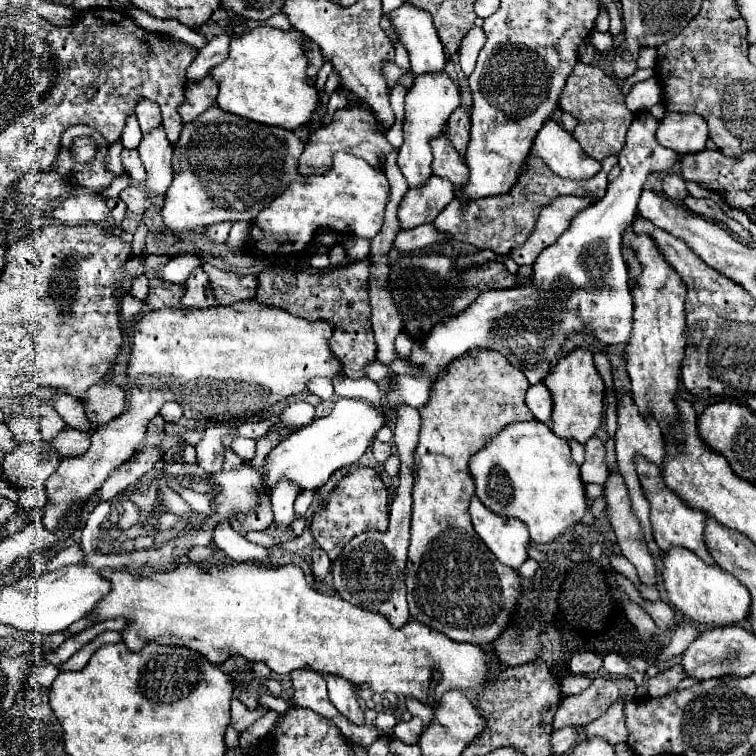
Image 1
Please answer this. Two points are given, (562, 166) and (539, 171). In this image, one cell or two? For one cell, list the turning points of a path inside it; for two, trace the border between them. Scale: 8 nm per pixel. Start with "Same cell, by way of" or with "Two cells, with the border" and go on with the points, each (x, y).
Two cells, with the border (531, 156), (539, 157), (542, 161), (545, 161), (545, 164), (557, 176), (566, 179), (593, 179), (596, 175), (600, 174), (602, 168), (600, 161)

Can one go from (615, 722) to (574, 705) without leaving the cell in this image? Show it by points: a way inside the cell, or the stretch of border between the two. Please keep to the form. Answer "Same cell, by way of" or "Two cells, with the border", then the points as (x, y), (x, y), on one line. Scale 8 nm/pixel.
Two cells, with the border (585, 726), (586, 723), (599, 718), (613, 702), (618, 701), (620, 692)

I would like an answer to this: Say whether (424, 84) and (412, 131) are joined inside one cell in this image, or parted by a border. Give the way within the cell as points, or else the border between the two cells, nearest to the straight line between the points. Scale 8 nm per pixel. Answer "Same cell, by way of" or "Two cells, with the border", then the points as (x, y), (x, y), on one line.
Same cell, by way of (423, 108)

